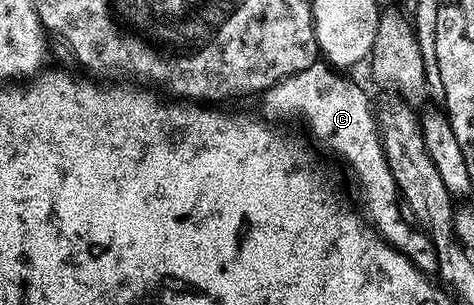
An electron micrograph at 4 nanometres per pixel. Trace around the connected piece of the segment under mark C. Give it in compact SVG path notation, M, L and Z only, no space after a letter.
M317 62L309 70L301 70L262 93L262 115L275 122L278 116L296 116L311 127L311 136L319 144L324 144L335 156L347 163L349 171L359 183L359 200L363 203L361 215L386 244L392 244L405 254L422 272L436 271L435 247L426 232L407 228L408 217L401 207L400 197L393 185L393 174L385 158L383 143L379 137L376 113L371 112L371 100L359 84L342 80L340 73L326 62Z

